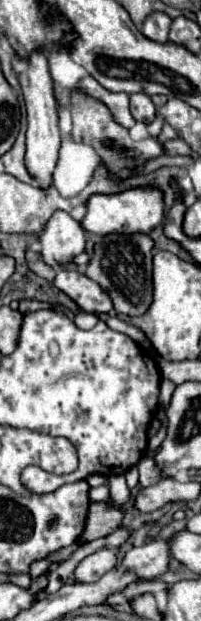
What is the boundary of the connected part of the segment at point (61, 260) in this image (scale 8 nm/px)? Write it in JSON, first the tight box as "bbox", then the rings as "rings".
{"bbox":[40,210,86,268],"rings":[[[58,210],[52,214],[50,222],[46,222],[40,234],[40,244],[44,262],[58,268],[60,264],[70,264],[74,256],[84,252],[86,238],[80,222],[76,222],[68,212]]]}

